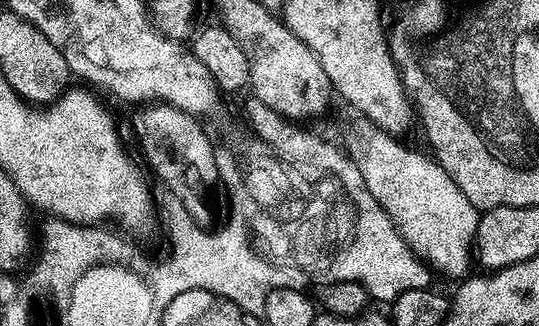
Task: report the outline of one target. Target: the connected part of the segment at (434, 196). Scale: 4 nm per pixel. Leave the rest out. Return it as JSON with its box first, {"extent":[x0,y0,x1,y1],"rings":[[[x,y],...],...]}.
{"extent":[342,116,480,278],"rings":[[[355,116],[342,137],[342,149],[363,176],[374,199],[385,209],[399,235],[435,272],[463,278],[472,263],[471,251],[480,211],[429,156],[406,147],[368,117]]]}

